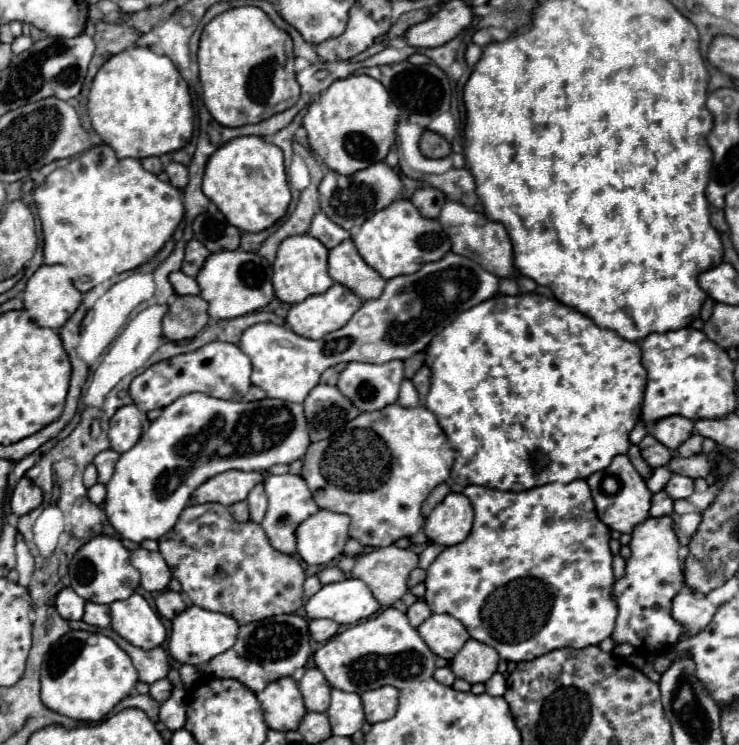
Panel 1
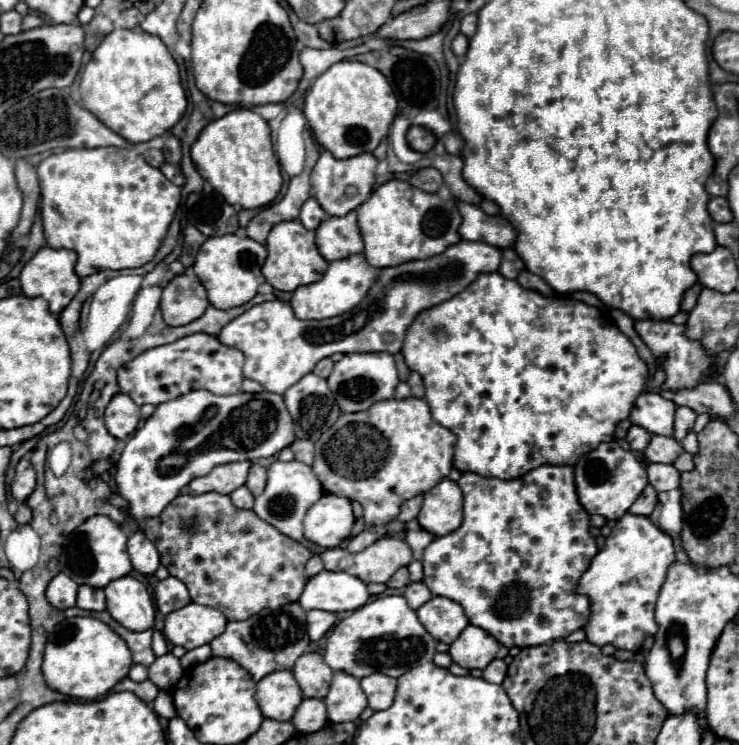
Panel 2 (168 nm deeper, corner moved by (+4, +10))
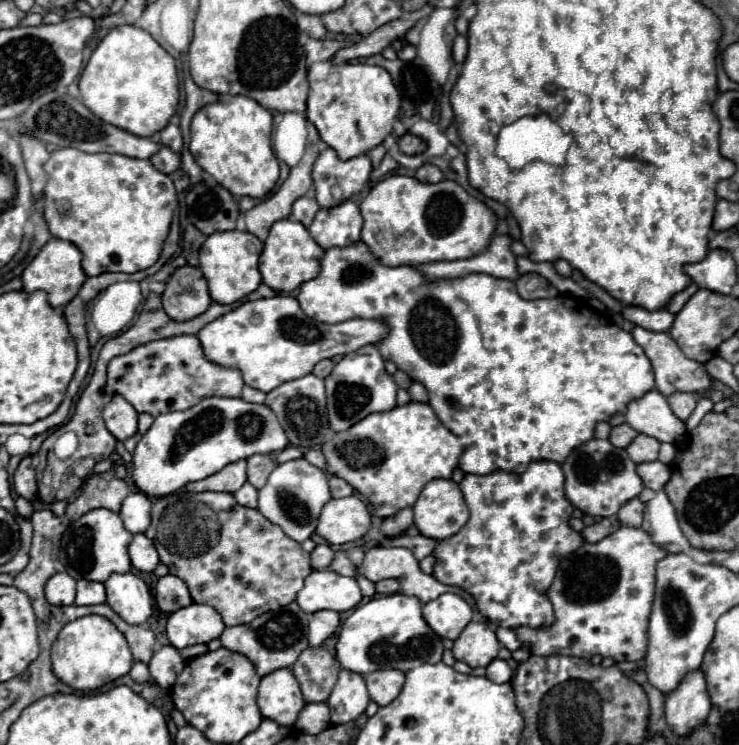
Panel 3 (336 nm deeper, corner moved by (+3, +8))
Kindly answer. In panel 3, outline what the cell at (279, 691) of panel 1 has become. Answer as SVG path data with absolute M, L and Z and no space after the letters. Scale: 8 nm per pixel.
M285 668L261 678L257 704L263 718L269 718L281 726L293 726L297 714L305 706L305 700L293 672Z

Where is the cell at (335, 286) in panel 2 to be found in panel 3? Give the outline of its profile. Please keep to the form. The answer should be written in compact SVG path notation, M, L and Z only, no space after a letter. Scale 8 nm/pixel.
M361 240L347 248L327 250L321 260L319 276L305 282L299 288L297 300L301 304L301 310L309 318L317 318L317 322L337 324L341 320L351 320L351 318L385 318L389 322L389 328L391 328L389 338L385 338L385 342L377 344L377 348L381 350L381 356L385 360L395 362L397 368L405 370L411 376L411 380L421 382L427 388L429 406L435 410L435 414L443 422L443 426L447 426L457 436L465 436L465 434L473 436L473 444L467 444L459 458L459 468L465 474L483 476L483 474L493 474L497 470L509 472L509 474L523 474L531 462L539 462L539 460L553 460L553 462L561 464L577 446L583 446L585 442L595 438L595 426L599 422L607 422L615 414L625 414L627 404L631 400L641 398L655 386L651 362L645 356L643 348L633 340L633 336L629 332L621 330L617 324L613 324L609 320L609 316L601 314L599 310L595 310L589 302L583 302L581 298L559 294L549 300L523 300L517 294L513 280L503 280L503 278L495 278L489 274L467 274L465 278L427 284L425 278L421 278L421 274L417 274L417 270L411 266L395 266L395 268L383 266L381 262L377 262L377 258L373 258L373 254L369 254L369 248Z

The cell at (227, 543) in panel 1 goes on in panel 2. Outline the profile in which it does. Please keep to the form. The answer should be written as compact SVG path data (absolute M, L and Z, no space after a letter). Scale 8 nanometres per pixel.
M206 492L200 496L180 494L164 508L160 516L144 520L140 530L156 544L160 562L168 568L168 572L186 584L192 602L224 612L228 620L246 620L264 608L276 610L284 604L296 602L308 580L304 576L304 564L310 560L312 552L304 544L284 536L272 528L272 524L260 520L254 510L236 508L230 496L218 492Z

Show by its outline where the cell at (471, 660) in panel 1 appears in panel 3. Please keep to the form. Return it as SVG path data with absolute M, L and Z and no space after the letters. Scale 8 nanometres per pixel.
M481 620L469 622L453 644L455 660L461 660L471 668L487 666L491 660L497 658L497 652L499 652L499 642L495 630Z

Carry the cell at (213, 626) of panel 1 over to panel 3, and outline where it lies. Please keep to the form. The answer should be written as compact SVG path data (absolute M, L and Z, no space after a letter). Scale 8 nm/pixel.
M191 604L167 618L165 634L177 650L193 644L209 644L225 630L223 618L217 610L205 604Z

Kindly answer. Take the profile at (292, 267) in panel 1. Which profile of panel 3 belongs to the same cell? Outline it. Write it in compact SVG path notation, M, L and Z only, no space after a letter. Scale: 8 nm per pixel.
M285 218L271 226L271 232L265 240L263 254L259 258L259 272L263 276L263 282L269 288L273 288L275 292L293 292L303 282L315 278L319 274L323 254L325 252L321 250L321 246L317 246L317 242L313 242L313 238L309 236L309 230L301 222Z

